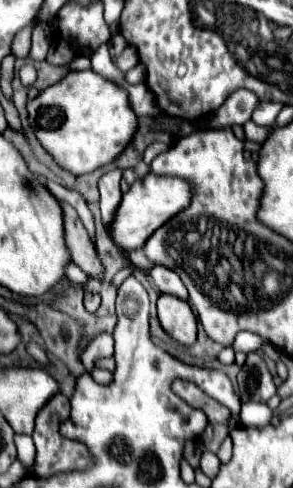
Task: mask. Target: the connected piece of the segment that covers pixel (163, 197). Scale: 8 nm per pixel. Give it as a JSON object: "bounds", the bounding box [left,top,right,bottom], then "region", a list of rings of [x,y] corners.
{"bounds":[106,173,192,251],"region":[[[148,173],[144,179],[134,181],[126,193],[122,193],[122,201],[114,211],[112,223],[106,227],[106,235],[122,251],[140,249],[160,225],[164,225],[172,215],[176,215],[190,203],[190,197],[192,187],[188,187],[186,181],[178,177],[160,177]]]}

